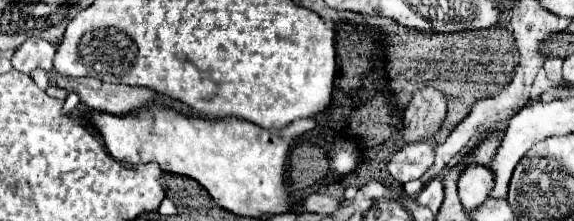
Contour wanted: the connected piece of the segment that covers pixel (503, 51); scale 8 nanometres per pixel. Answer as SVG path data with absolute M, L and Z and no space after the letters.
M388 17L374 19L372 29L386 35L386 61L390 89L394 93L394 103L406 109L417 85L432 85L448 95L448 115L438 131L436 143L444 143L452 129L470 113L472 105L480 99L500 93L514 77L518 65L516 41L504 25L494 25L492 29L460 31L460 33L420 33L416 29L400 27L398 21Z

